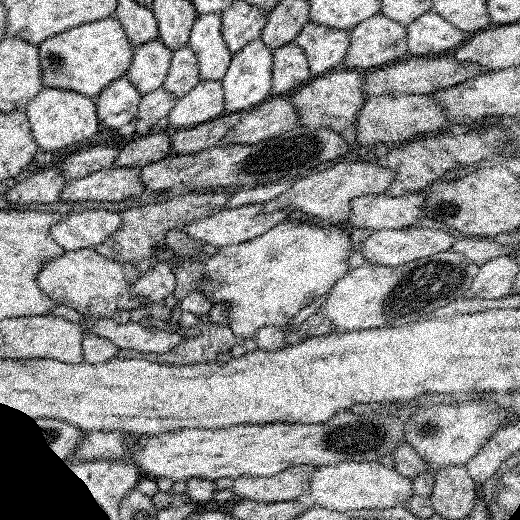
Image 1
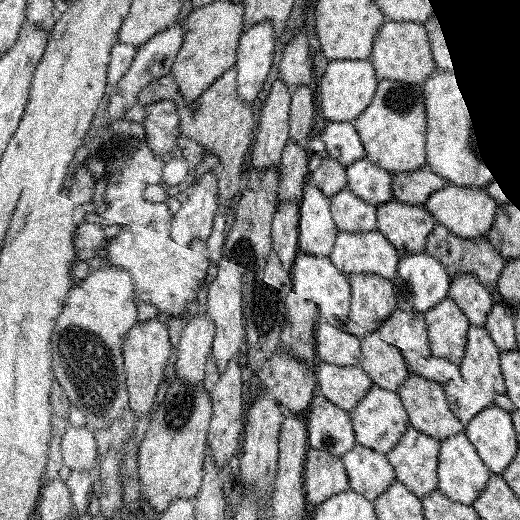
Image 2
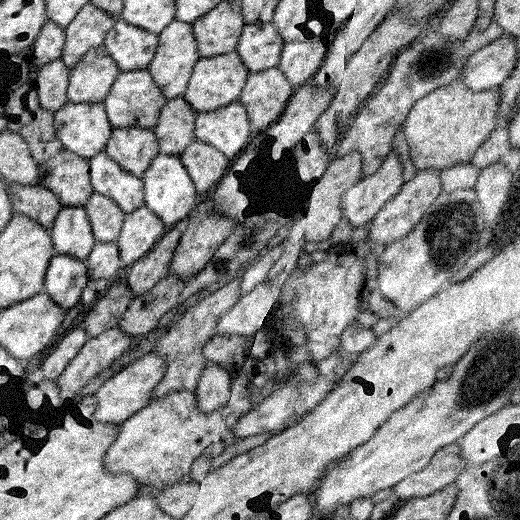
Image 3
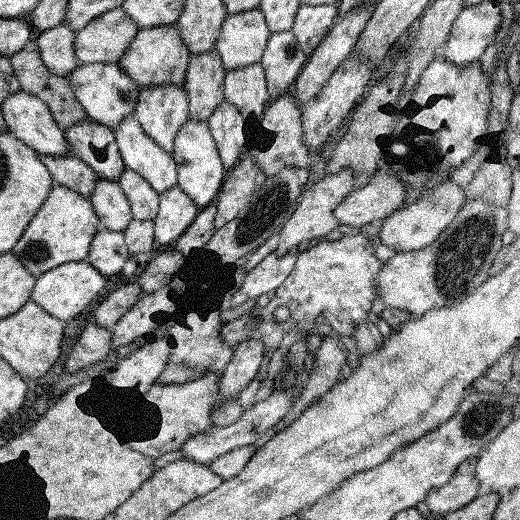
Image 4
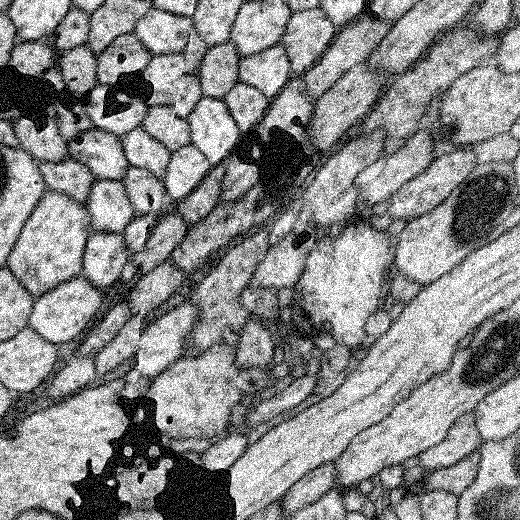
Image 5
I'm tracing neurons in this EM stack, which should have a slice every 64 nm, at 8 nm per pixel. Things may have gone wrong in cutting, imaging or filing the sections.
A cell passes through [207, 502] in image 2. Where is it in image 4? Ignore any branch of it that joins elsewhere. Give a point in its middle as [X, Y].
[439, 17]

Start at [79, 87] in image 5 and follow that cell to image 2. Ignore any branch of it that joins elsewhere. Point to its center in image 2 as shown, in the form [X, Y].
[474, 302]

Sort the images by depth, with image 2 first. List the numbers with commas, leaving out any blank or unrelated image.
2, 4, 1, 5, 3

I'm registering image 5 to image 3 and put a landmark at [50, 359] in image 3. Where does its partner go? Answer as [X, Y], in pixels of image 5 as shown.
[83, 344]

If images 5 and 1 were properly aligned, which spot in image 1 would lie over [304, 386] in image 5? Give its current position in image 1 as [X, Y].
[176, 341]

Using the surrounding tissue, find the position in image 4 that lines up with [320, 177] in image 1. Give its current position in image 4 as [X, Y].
[299, 212]

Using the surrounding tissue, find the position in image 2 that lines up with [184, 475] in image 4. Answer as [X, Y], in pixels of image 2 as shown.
[155, 20]

